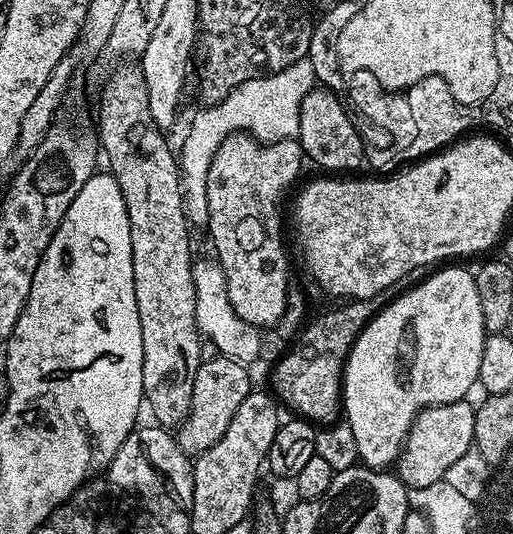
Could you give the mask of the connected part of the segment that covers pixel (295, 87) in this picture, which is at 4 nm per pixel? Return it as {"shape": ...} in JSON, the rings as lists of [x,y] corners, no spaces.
{"shape":[[[308,59],[298,61],[268,77],[250,79],[234,87],[226,99],[201,108],[201,113],[189,123],[188,134],[178,148],[180,187],[184,191],[184,211],[189,222],[207,222],[206,175],[218,147],[231,133],[247,133],[265,143],[287,141],[299,134],[302,99],[306,99],[306,95],[317,84],[316,69],[310,62]]]}

